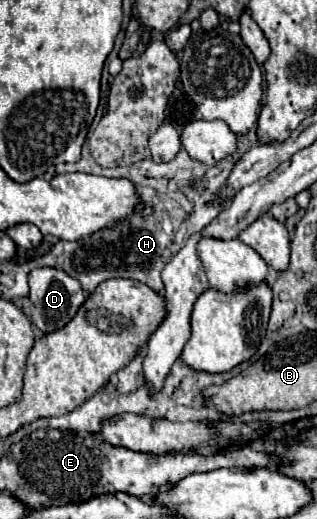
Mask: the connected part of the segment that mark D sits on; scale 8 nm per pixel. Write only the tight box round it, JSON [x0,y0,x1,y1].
[28,267,86,333]

